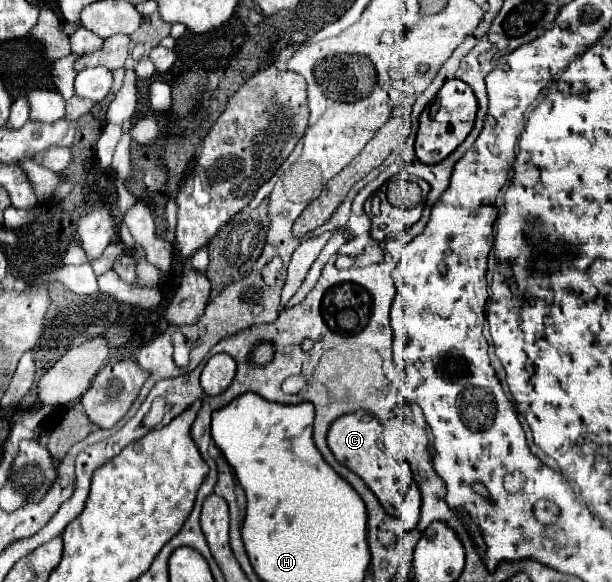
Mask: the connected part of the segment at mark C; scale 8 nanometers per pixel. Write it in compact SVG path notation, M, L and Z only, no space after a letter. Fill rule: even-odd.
M357 410L357 412L349 412L349 414L339 416L327 432L327 444L329 444L331 452L335 454L337 462L341 462L351 472L355 472L373 490L373 494L377 496L381 506L391 516L405 520L411 530L411 528L415 528L415 524L419 520L419 506L421 506L419 488L411 476L407 462L395 462L383 454L383 448L379 444L381 424L375 418L367 422L365 414L367 414L365 410Z

